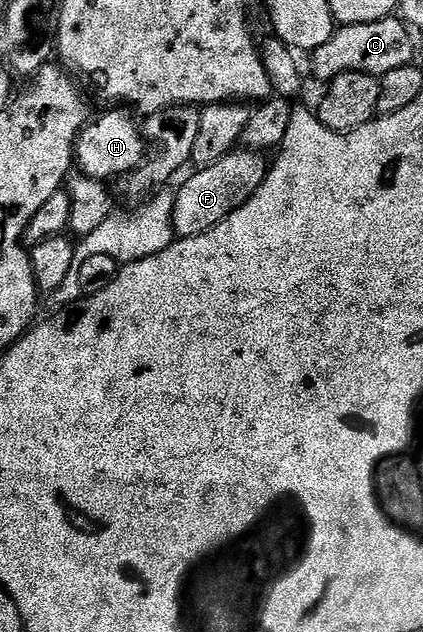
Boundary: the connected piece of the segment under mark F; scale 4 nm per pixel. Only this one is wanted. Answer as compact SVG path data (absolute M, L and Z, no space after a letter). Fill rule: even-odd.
M237 147L231 153L227 153L222 159L218 159L218 163L206 165L195 170L193 177L188 177L181 183L180 189L175 190L176 198L174 199L174 209L172 211L172 232L177 238L193 237L194 235L202 235L206 231L210 231L210 227L214 227L218 223L222 223L222 219L226 219L226 215L235 214L239 210L242 203L253 200L258 191L258 187L264 185L266 175L270 171L270 161L263 152L247 147Z

